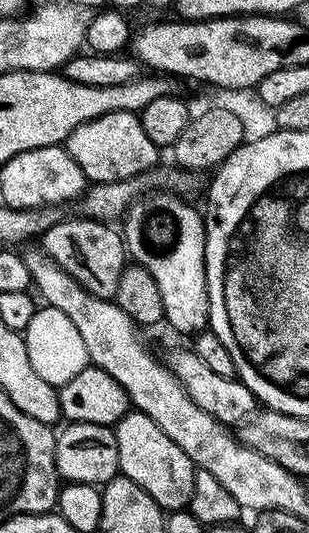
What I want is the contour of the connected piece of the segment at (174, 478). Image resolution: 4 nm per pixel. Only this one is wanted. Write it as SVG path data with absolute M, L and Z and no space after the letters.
M132 411L122 417L114 425L115 438L117 439L117 455L119 456L119 472L122 476L137 483L137 487L144 489L154 499L159 508L164 511L187 509L191 503L193 493L193 479L197 466L149 419L149 415Z

